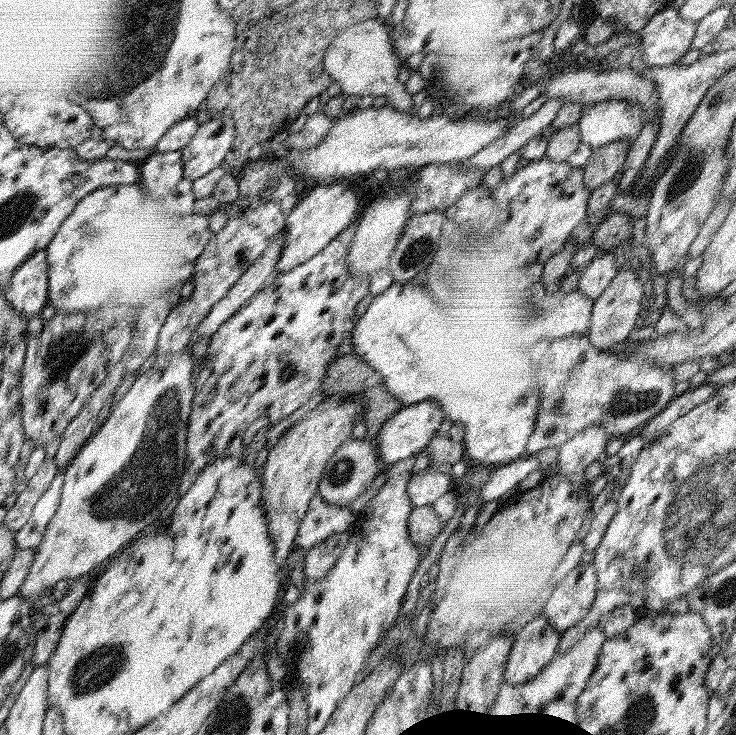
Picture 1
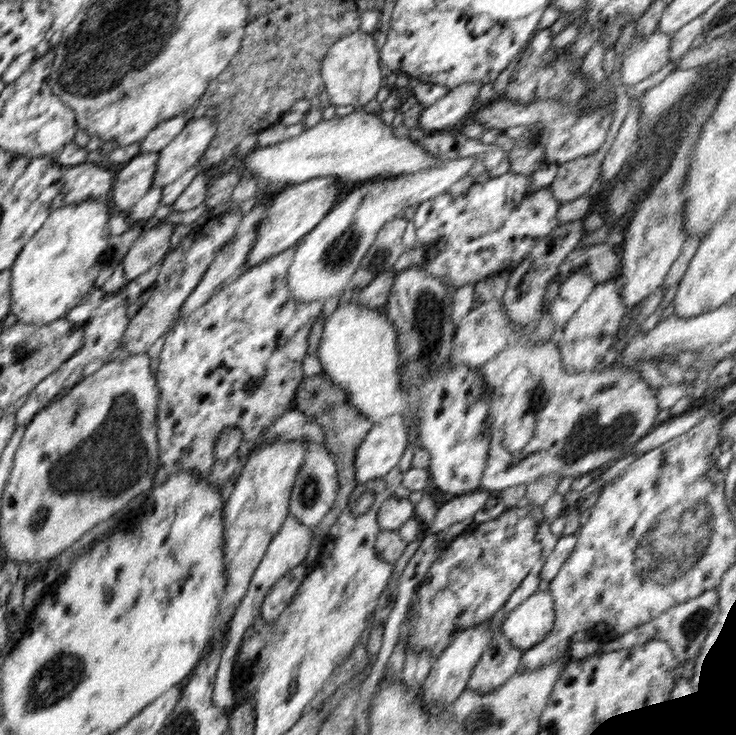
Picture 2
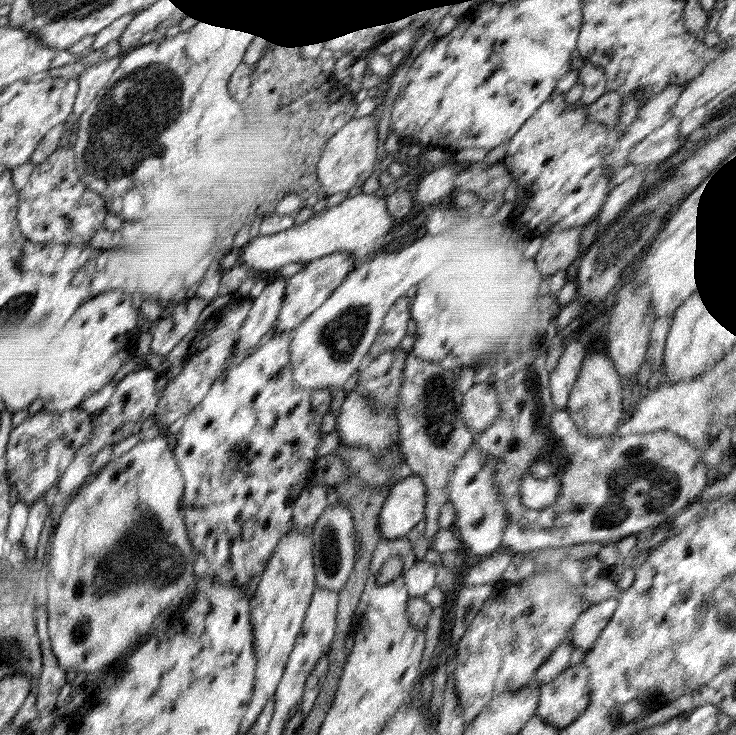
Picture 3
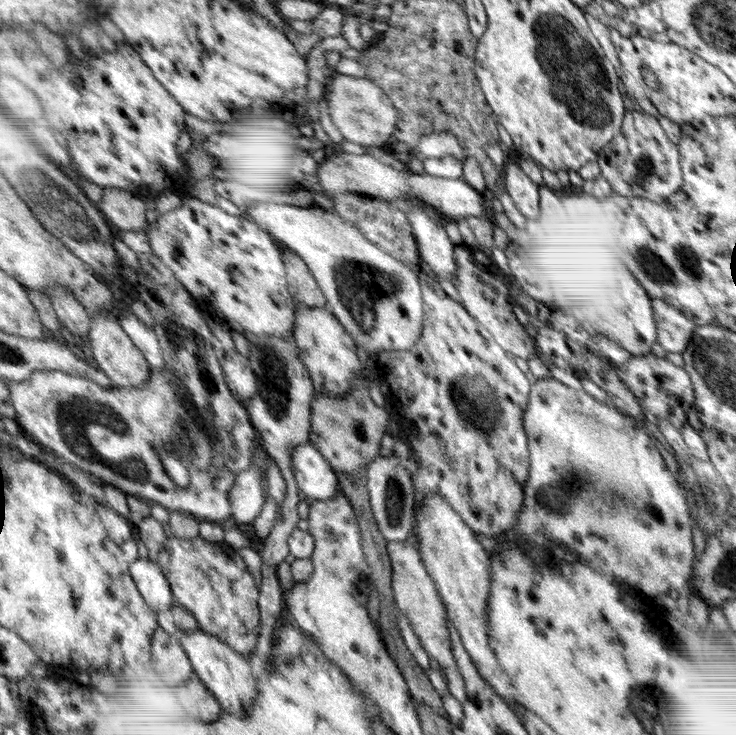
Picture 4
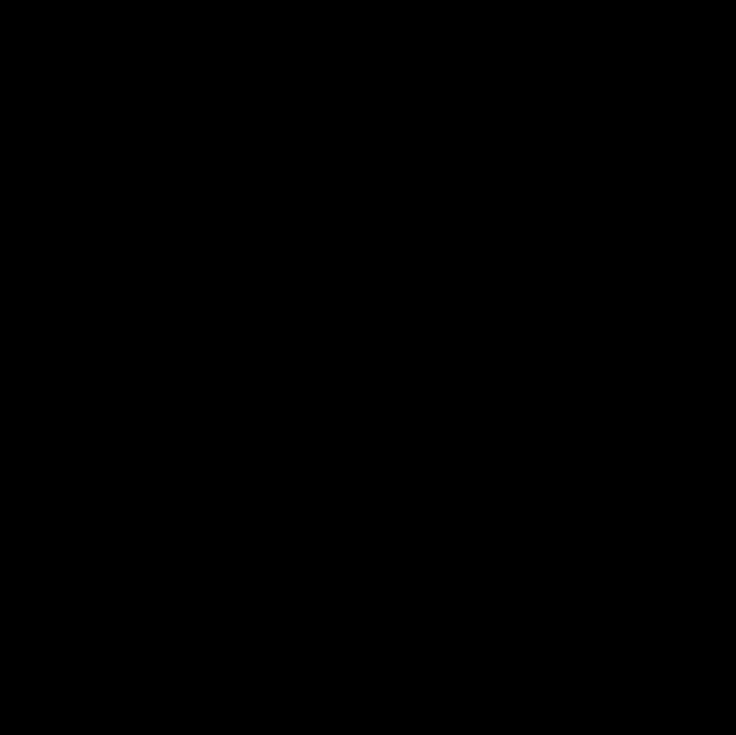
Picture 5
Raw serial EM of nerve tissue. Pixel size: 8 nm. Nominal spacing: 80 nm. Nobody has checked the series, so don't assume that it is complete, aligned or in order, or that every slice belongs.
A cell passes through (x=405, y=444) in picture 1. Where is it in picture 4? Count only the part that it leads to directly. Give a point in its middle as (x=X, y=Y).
(x=313, y=476)

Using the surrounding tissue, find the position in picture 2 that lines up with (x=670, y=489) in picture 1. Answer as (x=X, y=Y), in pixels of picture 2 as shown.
(x=632, y=528)

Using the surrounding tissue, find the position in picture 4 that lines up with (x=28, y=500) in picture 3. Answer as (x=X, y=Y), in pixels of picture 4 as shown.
(x=684, y=432)

